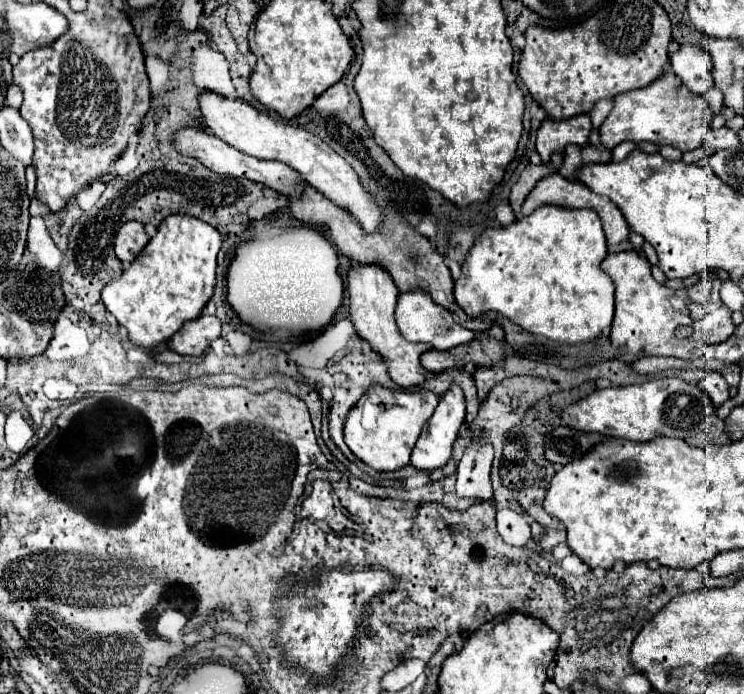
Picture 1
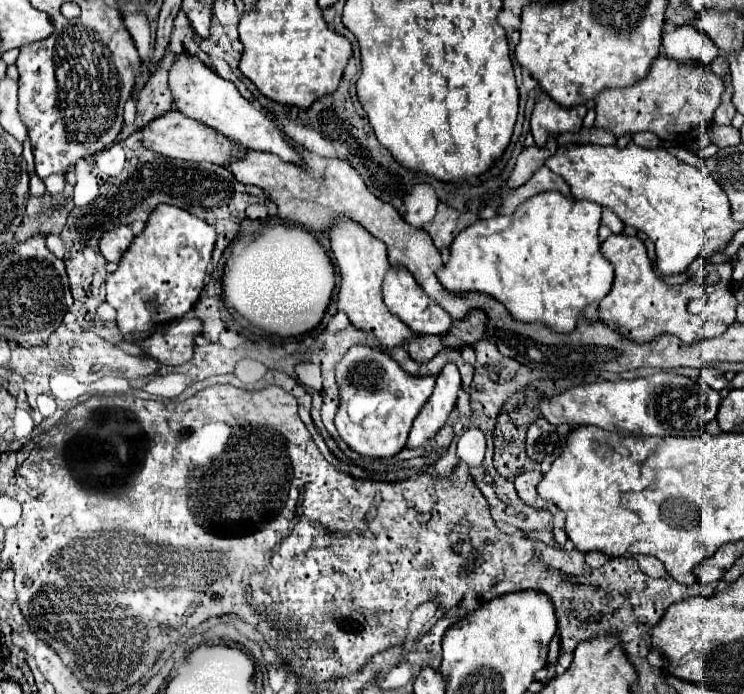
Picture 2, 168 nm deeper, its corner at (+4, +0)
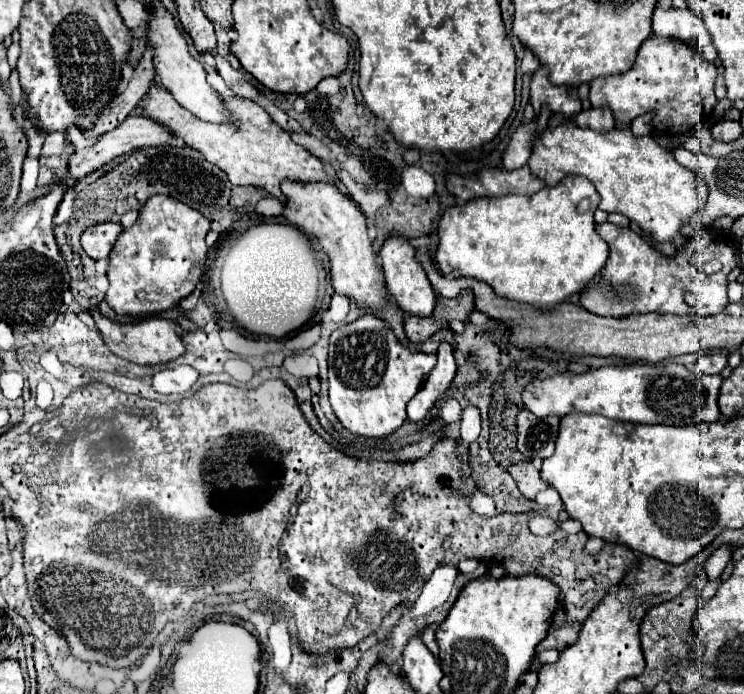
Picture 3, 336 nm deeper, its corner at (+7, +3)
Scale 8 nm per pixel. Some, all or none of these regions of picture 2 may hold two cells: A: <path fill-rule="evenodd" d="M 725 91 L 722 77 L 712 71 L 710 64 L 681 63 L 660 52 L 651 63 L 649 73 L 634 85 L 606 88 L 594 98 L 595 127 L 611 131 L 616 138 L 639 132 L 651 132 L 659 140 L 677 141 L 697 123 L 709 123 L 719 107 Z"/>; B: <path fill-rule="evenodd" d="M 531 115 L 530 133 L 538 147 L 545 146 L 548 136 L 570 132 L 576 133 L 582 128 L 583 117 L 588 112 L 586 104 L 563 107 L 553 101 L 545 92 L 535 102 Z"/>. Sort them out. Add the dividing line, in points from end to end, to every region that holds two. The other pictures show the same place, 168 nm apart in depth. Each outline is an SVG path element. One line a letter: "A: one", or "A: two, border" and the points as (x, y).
A: one
B: one

